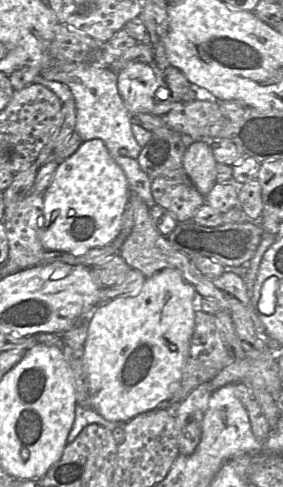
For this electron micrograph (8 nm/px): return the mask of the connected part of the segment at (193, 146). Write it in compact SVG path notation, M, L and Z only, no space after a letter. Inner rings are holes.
M193 141L188 145L182 167L203 196L206 196L216 183L216 165L217 161L209 142Z

